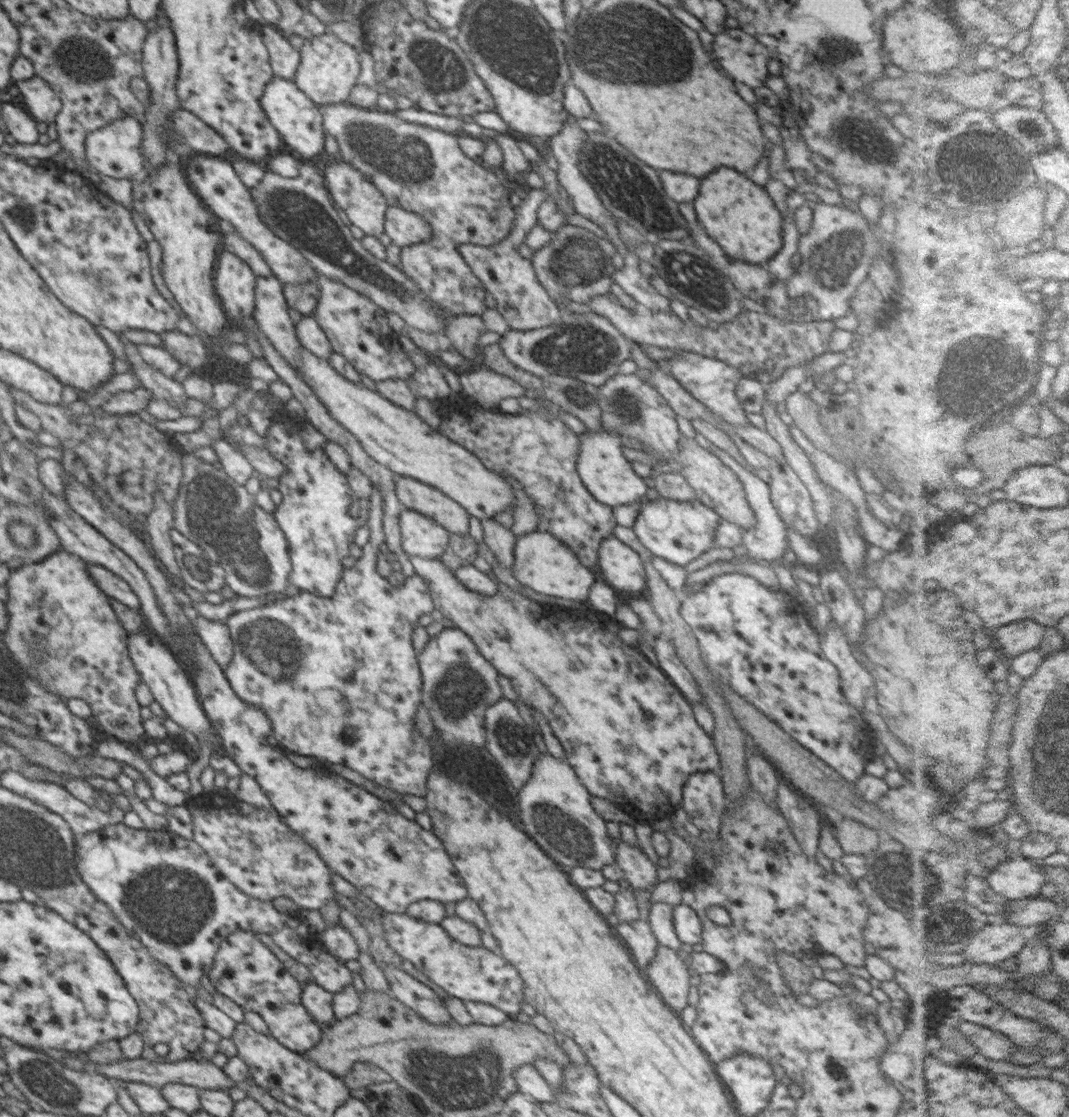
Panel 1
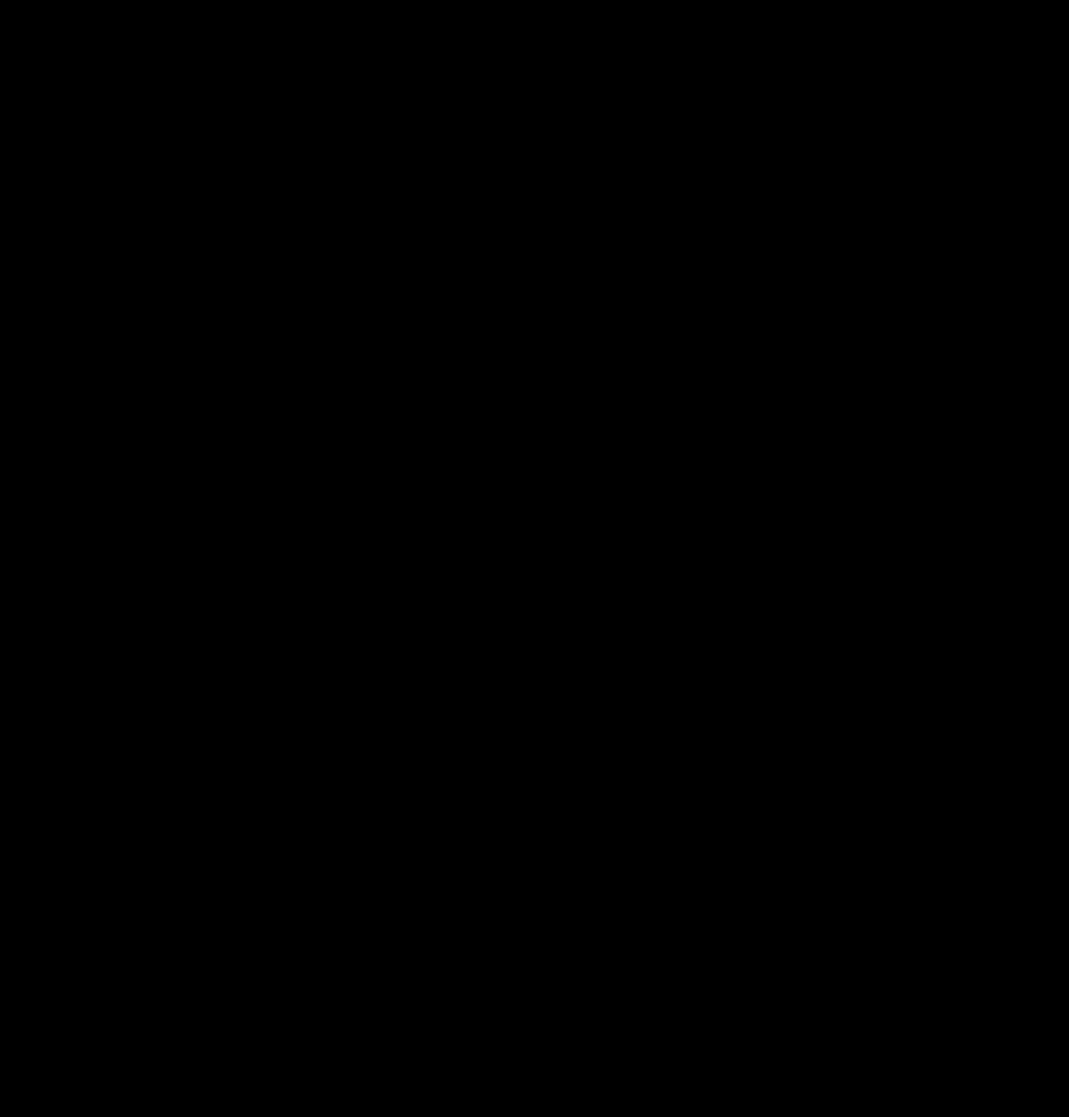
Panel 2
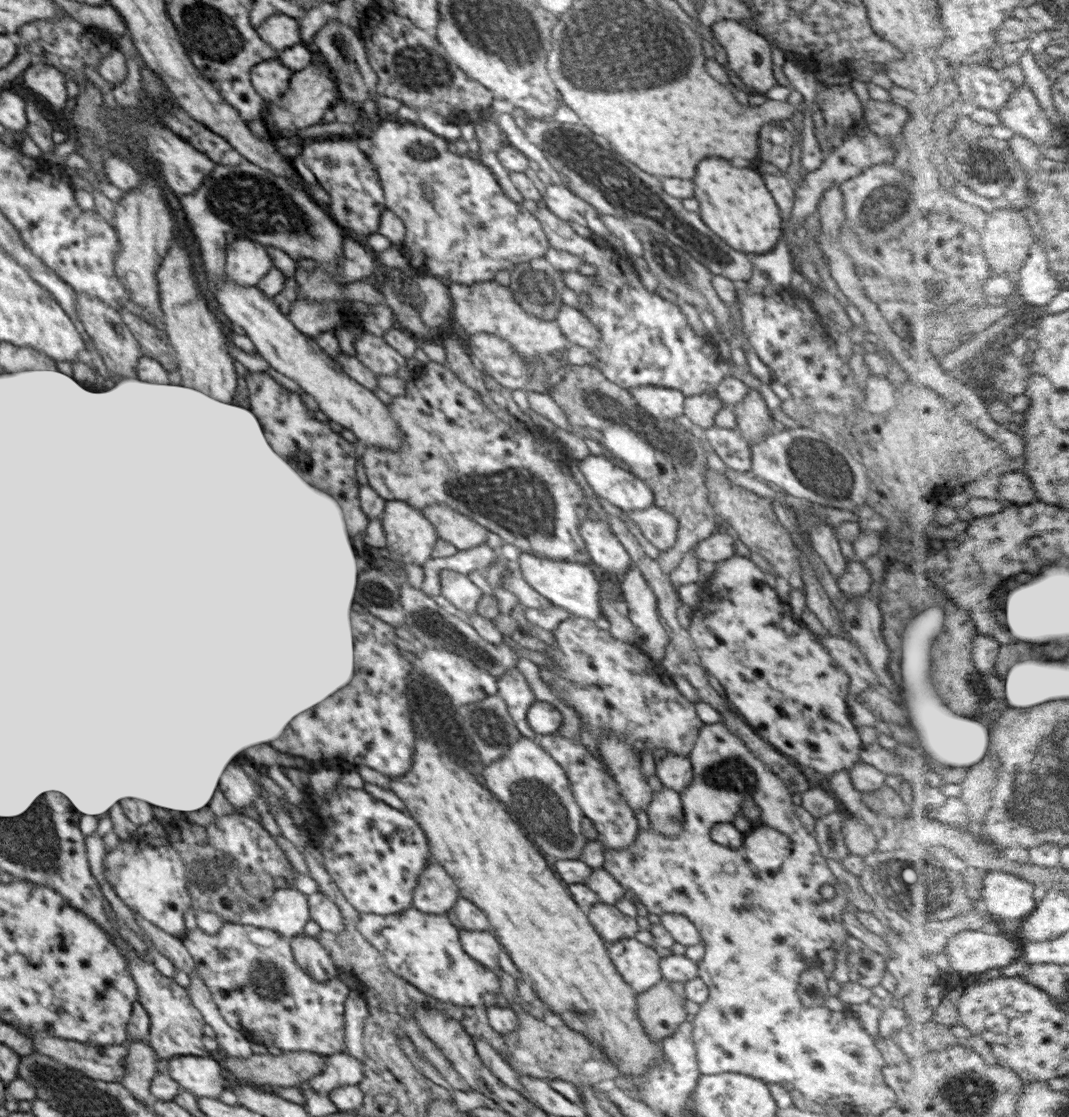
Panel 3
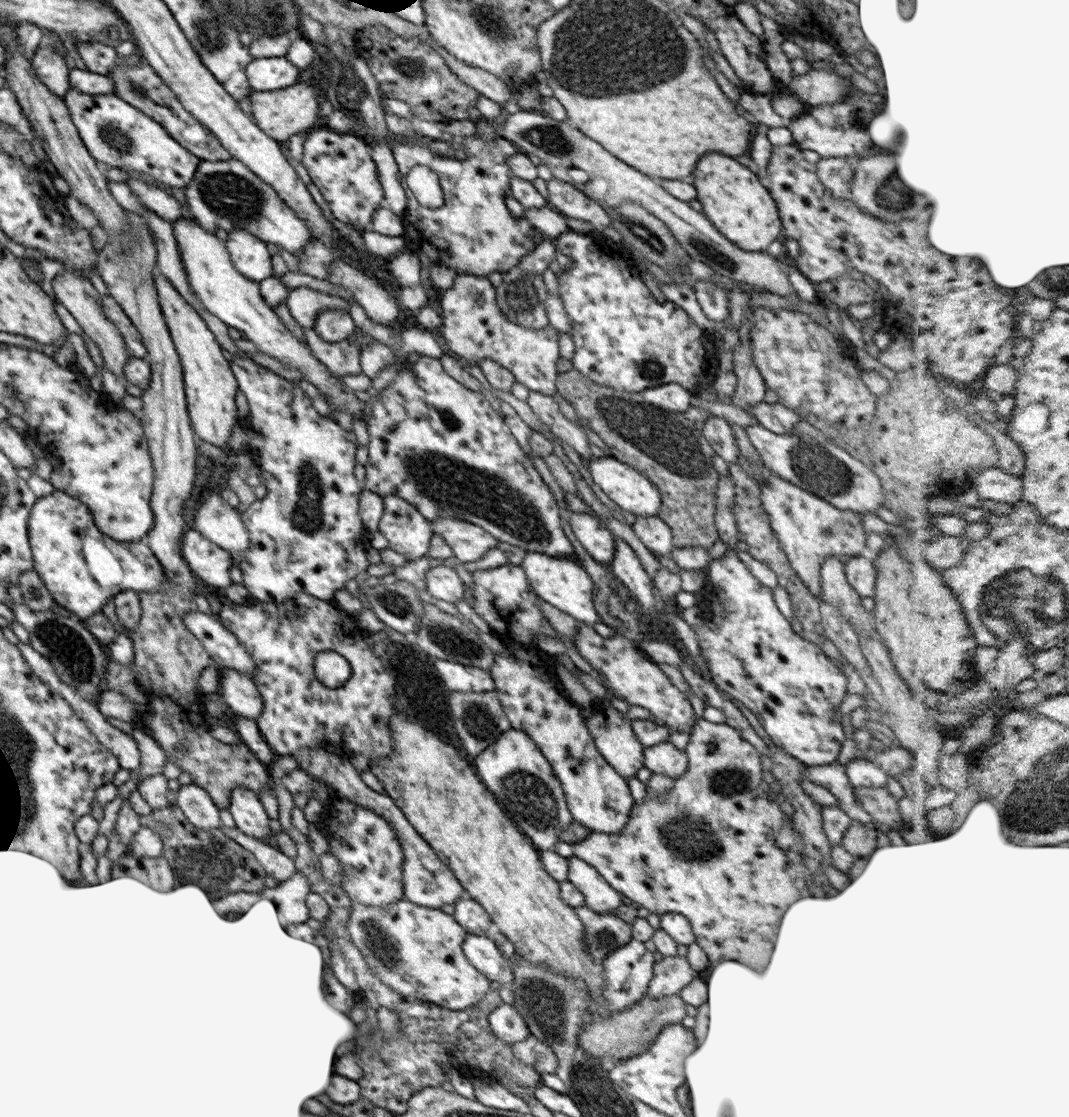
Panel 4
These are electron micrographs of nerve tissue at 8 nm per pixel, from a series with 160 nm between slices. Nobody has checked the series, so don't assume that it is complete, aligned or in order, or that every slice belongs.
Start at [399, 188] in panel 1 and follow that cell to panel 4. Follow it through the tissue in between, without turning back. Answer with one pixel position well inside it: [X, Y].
[475, 233]

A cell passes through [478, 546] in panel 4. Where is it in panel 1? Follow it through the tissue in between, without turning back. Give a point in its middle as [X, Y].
[415, 496]

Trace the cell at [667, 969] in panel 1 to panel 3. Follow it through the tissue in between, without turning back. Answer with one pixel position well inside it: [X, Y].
[661, 1008]

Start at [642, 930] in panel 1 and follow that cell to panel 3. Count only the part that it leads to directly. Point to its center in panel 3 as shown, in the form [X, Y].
[639, 965]

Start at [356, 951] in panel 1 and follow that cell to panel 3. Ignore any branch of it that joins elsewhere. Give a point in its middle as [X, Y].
[326, 914]

